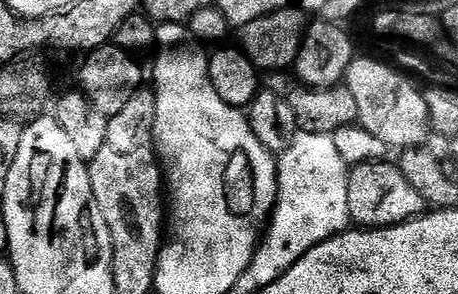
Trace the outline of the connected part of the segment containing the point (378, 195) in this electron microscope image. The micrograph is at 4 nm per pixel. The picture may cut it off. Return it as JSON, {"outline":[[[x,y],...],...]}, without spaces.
{"outline":[[[392,161],[368,162],[352,167],[347,184],[347,208],[349,221],[354,227],[367,230],[382,230],[388,226],[398,226],[411,222],[426,213],[427,204],[419,192],[403,176],[400,165]]]}

